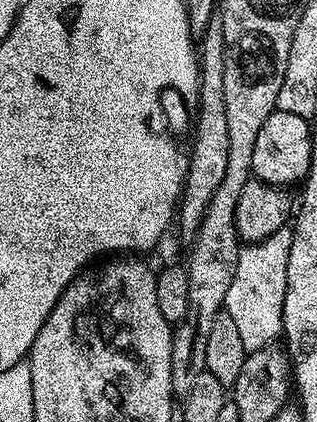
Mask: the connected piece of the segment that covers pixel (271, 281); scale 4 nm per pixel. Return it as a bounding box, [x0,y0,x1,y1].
[223,226,292,353]

